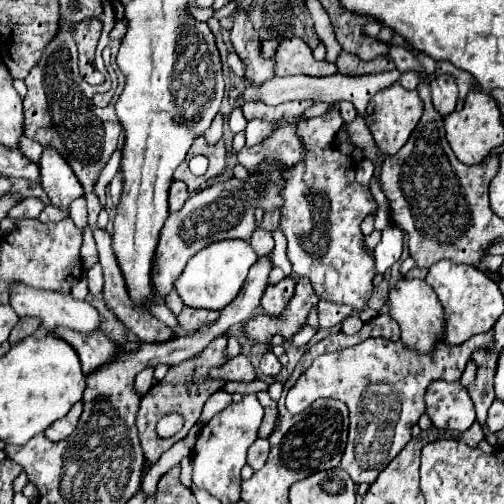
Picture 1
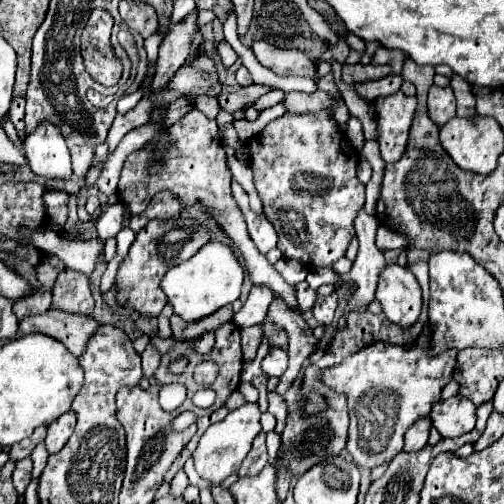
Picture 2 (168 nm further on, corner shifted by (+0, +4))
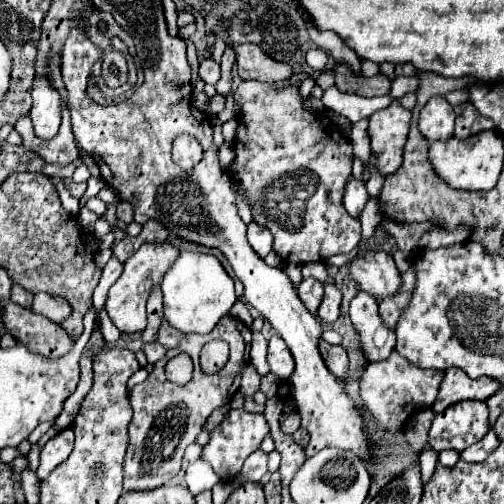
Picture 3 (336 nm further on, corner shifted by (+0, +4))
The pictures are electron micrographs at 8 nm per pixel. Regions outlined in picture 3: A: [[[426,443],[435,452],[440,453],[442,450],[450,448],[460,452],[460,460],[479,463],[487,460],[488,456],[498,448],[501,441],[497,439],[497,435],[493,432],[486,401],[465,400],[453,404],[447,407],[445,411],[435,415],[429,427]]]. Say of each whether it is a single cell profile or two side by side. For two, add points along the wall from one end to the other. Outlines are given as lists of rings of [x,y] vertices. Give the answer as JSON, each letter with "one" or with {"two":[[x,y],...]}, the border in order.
{"A":{"two":[[491,428],[480,440],[466,447],[460,453]]}}

